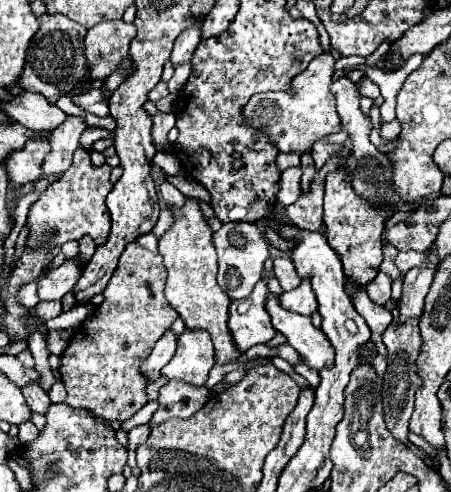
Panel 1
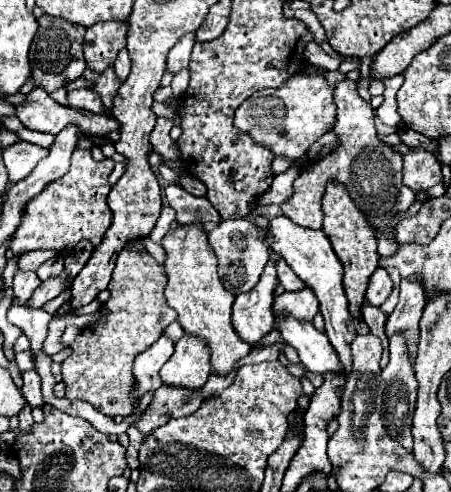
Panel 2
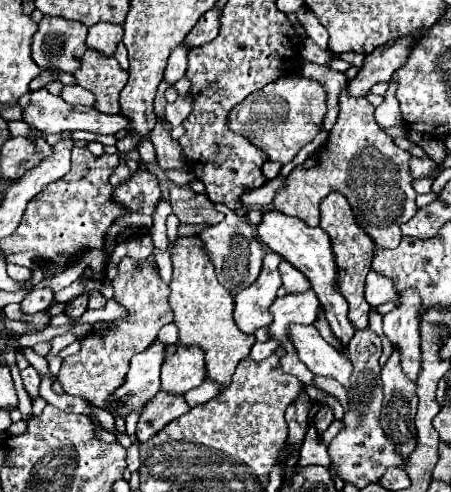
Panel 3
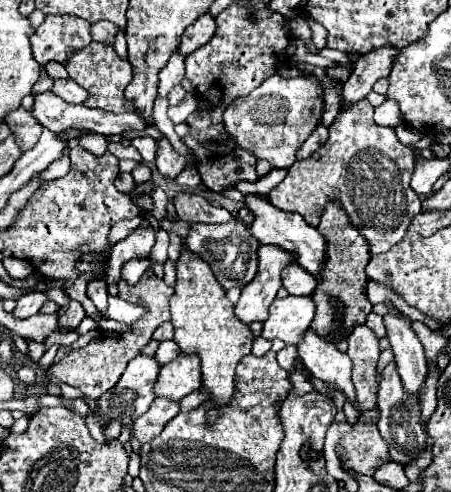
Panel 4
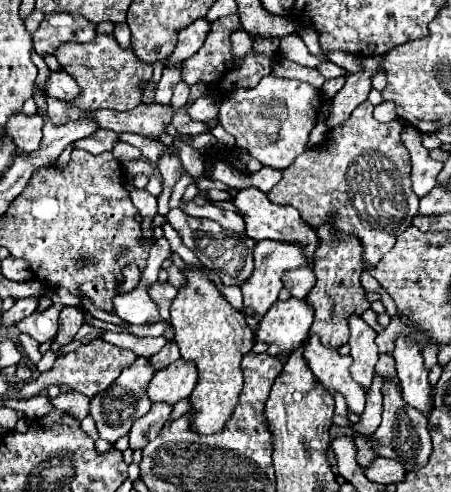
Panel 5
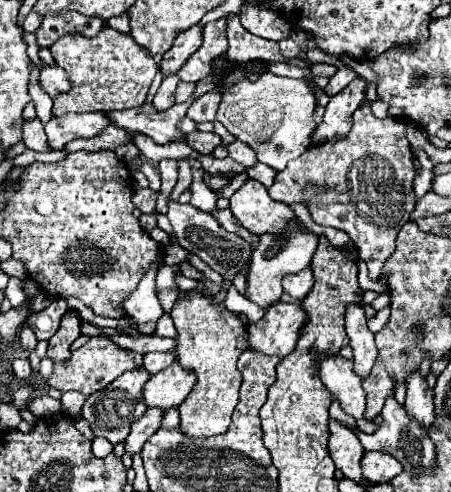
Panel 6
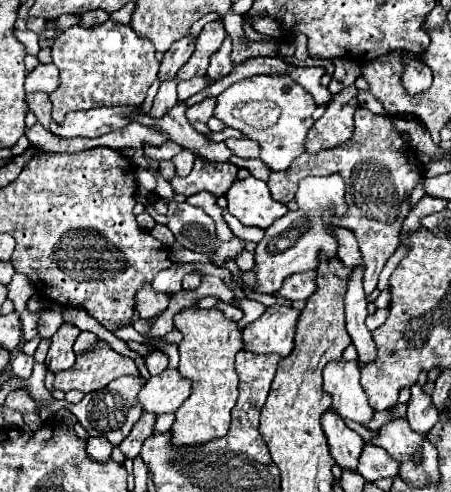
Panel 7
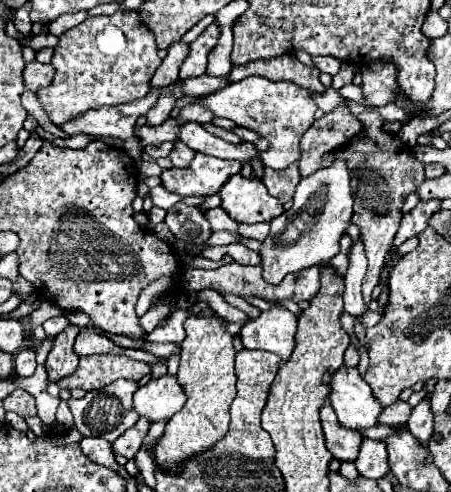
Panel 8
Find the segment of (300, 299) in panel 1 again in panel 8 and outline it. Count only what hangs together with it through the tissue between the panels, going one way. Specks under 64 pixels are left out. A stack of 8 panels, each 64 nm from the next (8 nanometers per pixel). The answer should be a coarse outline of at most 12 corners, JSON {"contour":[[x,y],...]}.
{"contour":[[272,308],[248,320],[244,348],[260,348],[288,360],[296,316]]}

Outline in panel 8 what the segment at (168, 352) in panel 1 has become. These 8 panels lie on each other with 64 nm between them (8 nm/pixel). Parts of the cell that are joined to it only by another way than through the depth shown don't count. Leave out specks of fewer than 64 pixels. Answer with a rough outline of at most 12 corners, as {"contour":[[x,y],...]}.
{"contour":[[116,380],[70,398],[82,436],[114,442],[138,422],[138,382]]}

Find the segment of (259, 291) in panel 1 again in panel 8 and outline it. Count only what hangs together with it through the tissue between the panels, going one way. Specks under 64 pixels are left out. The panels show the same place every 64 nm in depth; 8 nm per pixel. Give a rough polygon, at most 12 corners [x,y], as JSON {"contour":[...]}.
{"contour":[[342,158],[300,180],[270,222],[264,280],[326,264],[352,220]]}

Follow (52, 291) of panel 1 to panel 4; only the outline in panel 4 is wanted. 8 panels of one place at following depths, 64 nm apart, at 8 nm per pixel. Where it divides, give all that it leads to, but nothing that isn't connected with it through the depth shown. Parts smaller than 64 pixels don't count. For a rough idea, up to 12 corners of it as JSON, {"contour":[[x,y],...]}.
{"contour":[[30,292],[16,302],[12,316],[30,318],[46,302],[44,292]]}

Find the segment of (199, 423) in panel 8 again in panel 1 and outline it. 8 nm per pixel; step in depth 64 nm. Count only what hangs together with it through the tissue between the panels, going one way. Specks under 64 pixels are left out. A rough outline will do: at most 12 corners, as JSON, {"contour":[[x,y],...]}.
{"contour":[[196,198],[158,240],[164,296],[216,362],[242,356],[216,282],[216,250]]}

